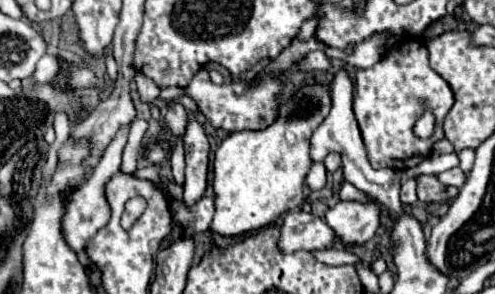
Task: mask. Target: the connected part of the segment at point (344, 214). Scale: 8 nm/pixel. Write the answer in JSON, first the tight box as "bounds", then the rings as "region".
{"bounds":[325,200,379,246],"region":[[[373,200],[369,204],[339,202],[327,210],[325,222],[335,230],[337,238],[343,246],[363,246],[367,240],[371,240],[375,236],[375,232],[379,228],[379,206]]]}

